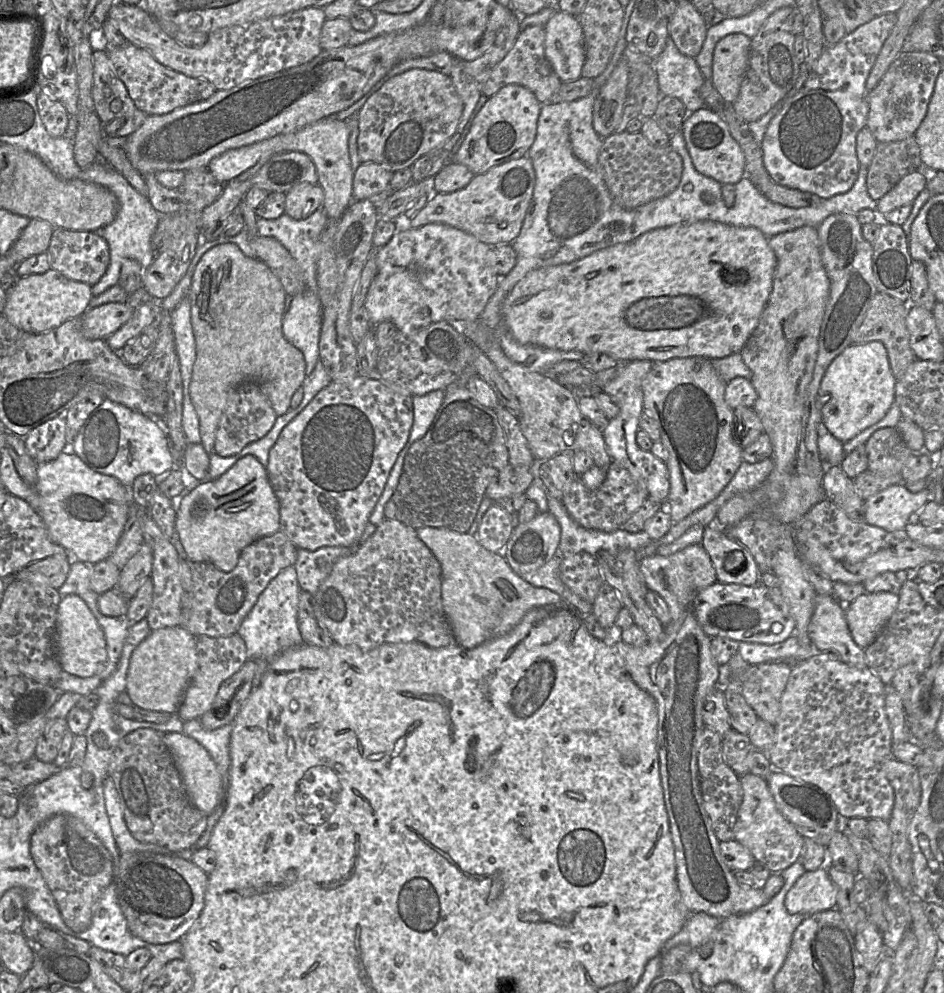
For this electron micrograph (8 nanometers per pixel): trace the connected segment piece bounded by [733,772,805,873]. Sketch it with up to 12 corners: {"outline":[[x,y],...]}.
{"outline":[[740,776],[734,839],[772,873],[800,860],[805,838],[766,779]]}

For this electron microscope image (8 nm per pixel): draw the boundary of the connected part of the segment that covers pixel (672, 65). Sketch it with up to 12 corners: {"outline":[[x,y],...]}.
{"outline":[[668,35],[653,60],[662,96],[681,100],[686,117],[706,108],[695,58]]}

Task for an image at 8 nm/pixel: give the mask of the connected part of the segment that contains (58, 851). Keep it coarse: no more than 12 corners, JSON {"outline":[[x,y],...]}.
{"outline":[[62,813],[30,853],[65,924],[90,926],[114,881],[109,851]]}

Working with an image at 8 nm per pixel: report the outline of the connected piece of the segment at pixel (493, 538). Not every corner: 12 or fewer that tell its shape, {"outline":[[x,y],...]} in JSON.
{"outline":[[493,503],[476,538],[500,553],[510,539],[516,516]]}

